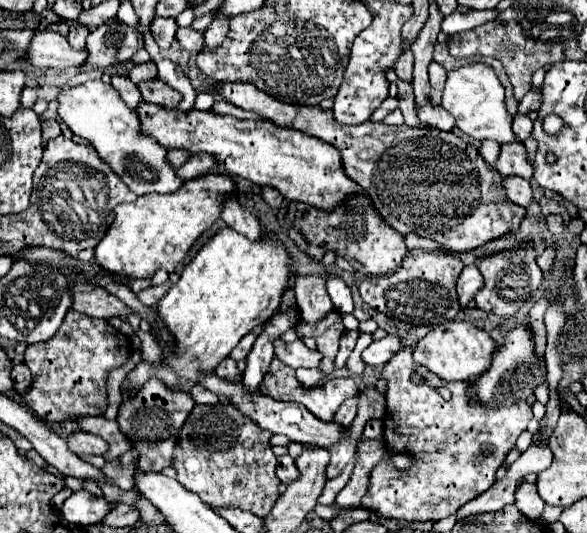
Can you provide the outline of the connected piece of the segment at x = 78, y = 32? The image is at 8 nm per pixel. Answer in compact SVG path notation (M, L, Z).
M72 26L70 28L70 34L68 34L68 42L76 48L76 50L82 50L86 46L86 36L88 36L90 28L88 26Z

